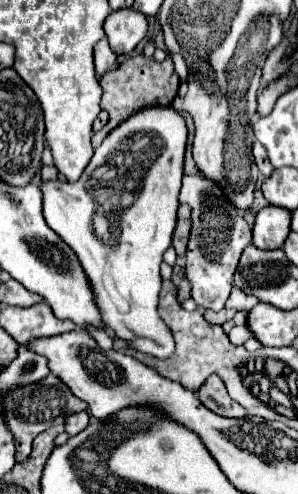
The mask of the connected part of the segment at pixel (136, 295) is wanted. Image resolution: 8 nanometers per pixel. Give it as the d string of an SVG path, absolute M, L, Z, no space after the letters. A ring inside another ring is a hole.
M143 108L103 140L75 184L59 180L41 184L45 222L77 254L81 266L85 268L85 276L89 276L89 284L97 298L97 308L101 308L101 320L105 320L105 326L113 330L115 338L125 340L129 348L155 358L169 358L175 352L173 334L157 312L157 300L162 286L160 265L163 252L171 246L177 220L177 196L183 178L185 144L185 120L175 108ZM99 224L107 224L107 232L99 232Z

